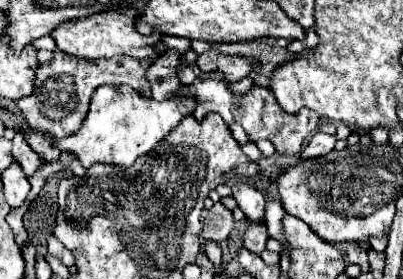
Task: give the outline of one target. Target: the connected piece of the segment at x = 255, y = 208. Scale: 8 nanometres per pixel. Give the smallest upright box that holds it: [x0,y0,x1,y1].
[231,181,265,221]

